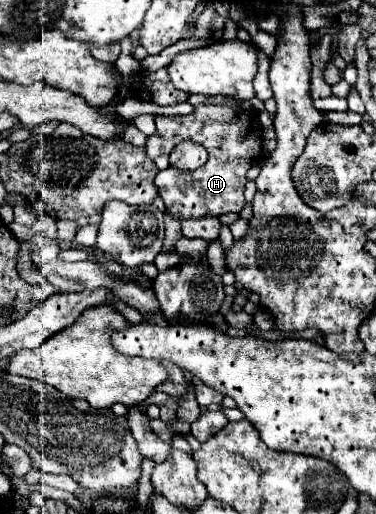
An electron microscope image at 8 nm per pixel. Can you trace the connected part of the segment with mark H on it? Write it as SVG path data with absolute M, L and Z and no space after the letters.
M241 102L233 106L213 106L213 104L199 104L193 114L178 115L175 118L159 116L155 118L155 126L161 138L173 138L179 142L191 141L205 146L209 152L209 160L189 172L179 168L161 170L155 178L159 186L159 194L167 206L167 214L173 220L191 220L191 218L207 218L207 216L221 216L225 212L241 212L243 208L243 188L245 188L245 174L251 166L257 164L261 154L261 122L255 114L245 112Z

